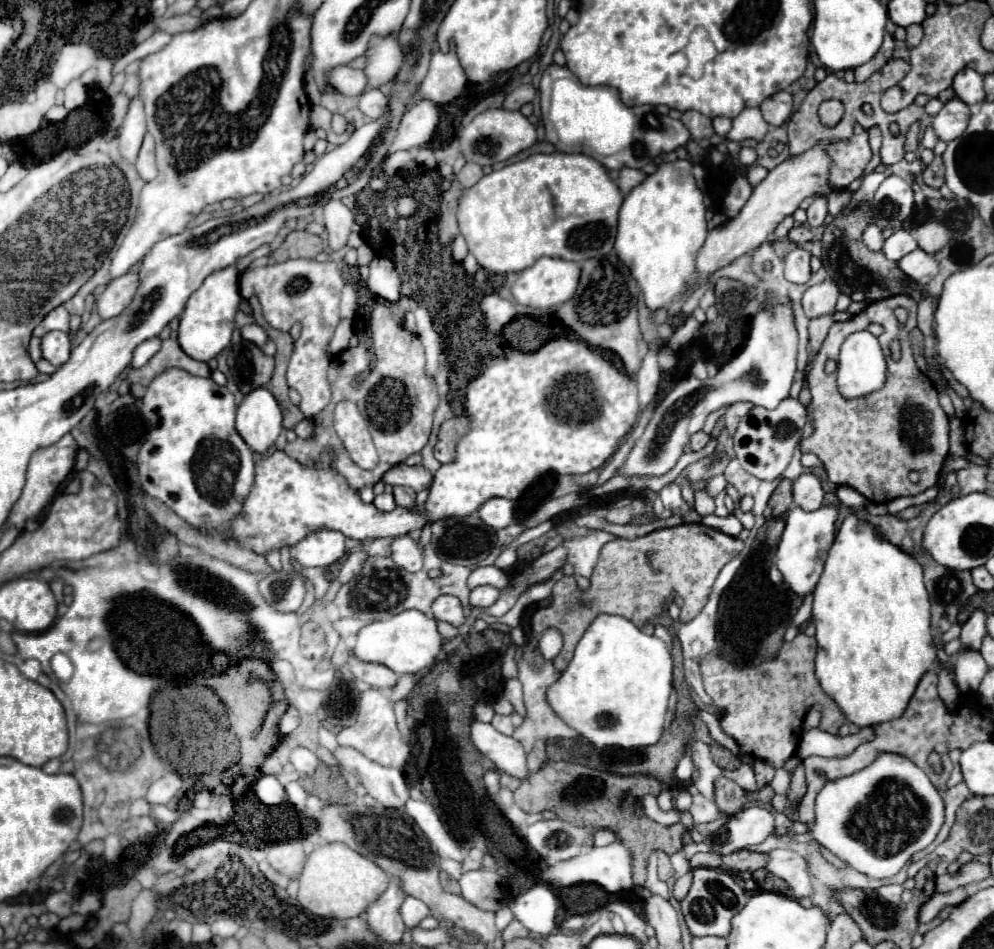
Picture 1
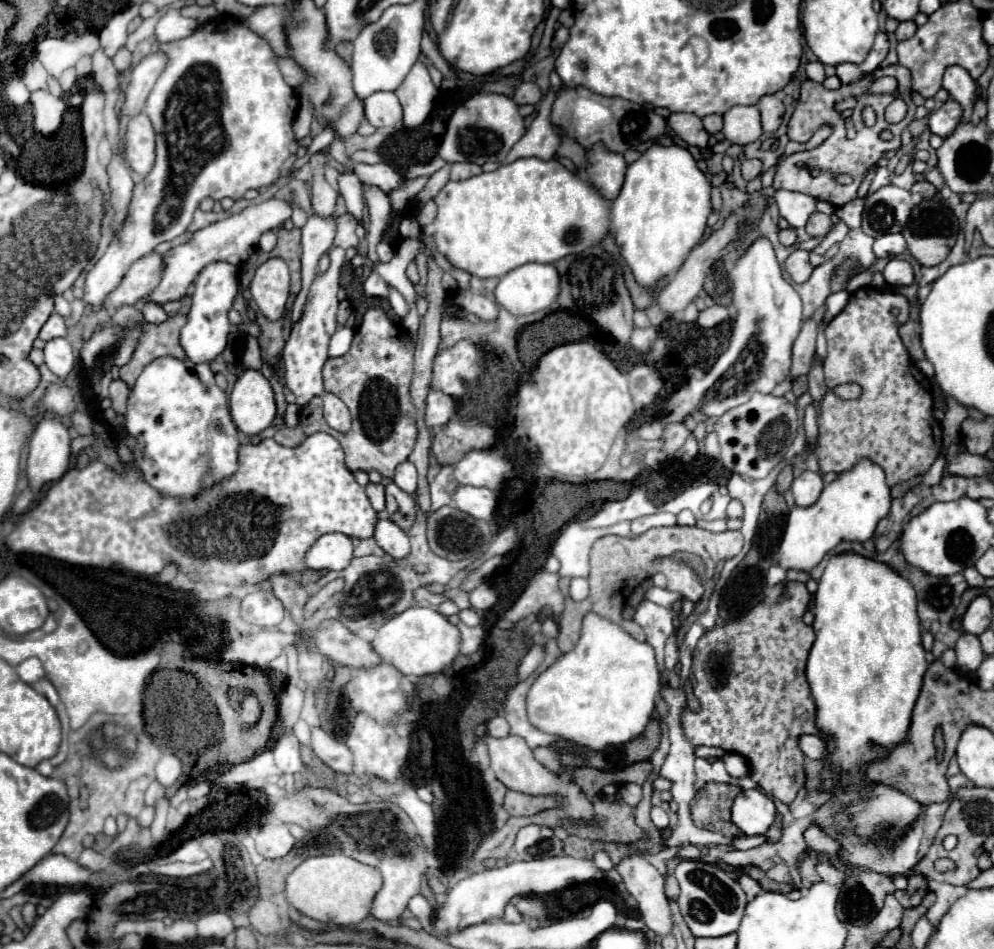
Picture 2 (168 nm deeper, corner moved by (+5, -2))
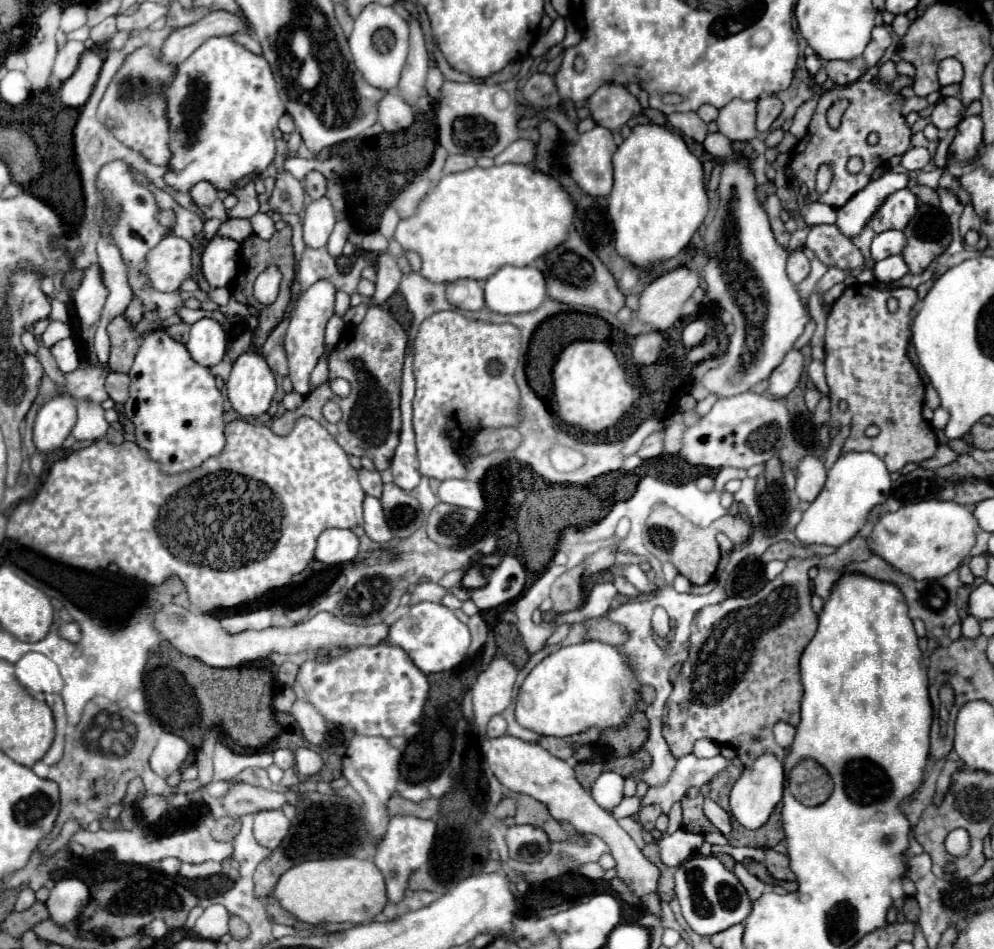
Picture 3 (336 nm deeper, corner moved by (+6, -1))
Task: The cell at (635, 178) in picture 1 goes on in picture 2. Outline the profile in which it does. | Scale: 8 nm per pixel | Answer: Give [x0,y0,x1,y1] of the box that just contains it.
[587,145,627,201]

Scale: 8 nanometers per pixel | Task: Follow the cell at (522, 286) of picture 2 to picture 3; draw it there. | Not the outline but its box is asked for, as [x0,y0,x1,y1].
[484,266,544,314]

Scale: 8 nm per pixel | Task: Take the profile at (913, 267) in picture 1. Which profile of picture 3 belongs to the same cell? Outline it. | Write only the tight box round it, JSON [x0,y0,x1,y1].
[874,254,908,282]

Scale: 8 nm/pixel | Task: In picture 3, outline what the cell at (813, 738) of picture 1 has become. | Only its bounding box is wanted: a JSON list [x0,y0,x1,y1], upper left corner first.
[774,722,796,748]

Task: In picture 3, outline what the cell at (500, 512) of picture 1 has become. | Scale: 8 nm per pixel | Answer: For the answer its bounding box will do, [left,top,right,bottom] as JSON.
[438,478,484,512]

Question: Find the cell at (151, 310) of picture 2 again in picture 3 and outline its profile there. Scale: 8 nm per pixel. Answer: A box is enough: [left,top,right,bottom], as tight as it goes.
[124,300,144,326]

